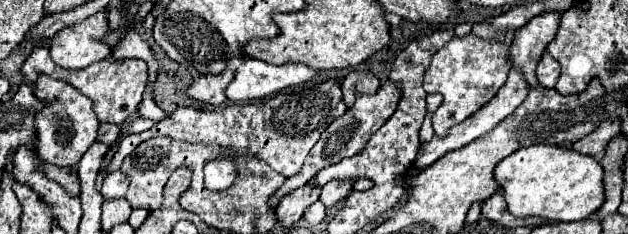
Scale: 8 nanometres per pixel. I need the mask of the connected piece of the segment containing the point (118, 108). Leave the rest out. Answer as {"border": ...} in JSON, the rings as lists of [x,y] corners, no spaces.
{"border":[[[34,46],[32,54],[28,56],[28,60],[22,66],[22,72],[26,74],[28,82],[34,82],[36,74],[40,74],[40,72],[70,82],[84,96],[88,96],[92,100],[94,112],[102,122],[114,122],[114,124],[122,124],[130,114],[136,112],[138,104],[142,102],[142,94],[144,94],[146,82],[148,82],[148,66],[144,60],[138,60],[138,58],[126,58],[122,62],[101,60],[98,64],[92,64],[88,70],[66,70],[66,68],[60,68],[52,60],[50,50],[46,46]]]}

